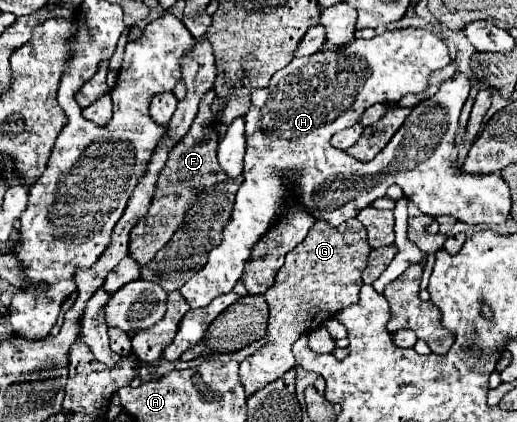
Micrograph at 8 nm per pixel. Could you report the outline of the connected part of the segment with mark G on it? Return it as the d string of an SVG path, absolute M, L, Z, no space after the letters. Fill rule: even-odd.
M351 218L339 228L317 220L307 238L285 256L285 264L277 272L275 284L265 292L265 300L269 304L265 344L255 354L247 356L239 368L247 396L281 378L295 366L295 358L291 356L295 340L319 328L327 318L333 318L339 310L359 300L359 290L363 286L361 272L367 266L369 252L371 248L367 244L363 224L357 218Z

